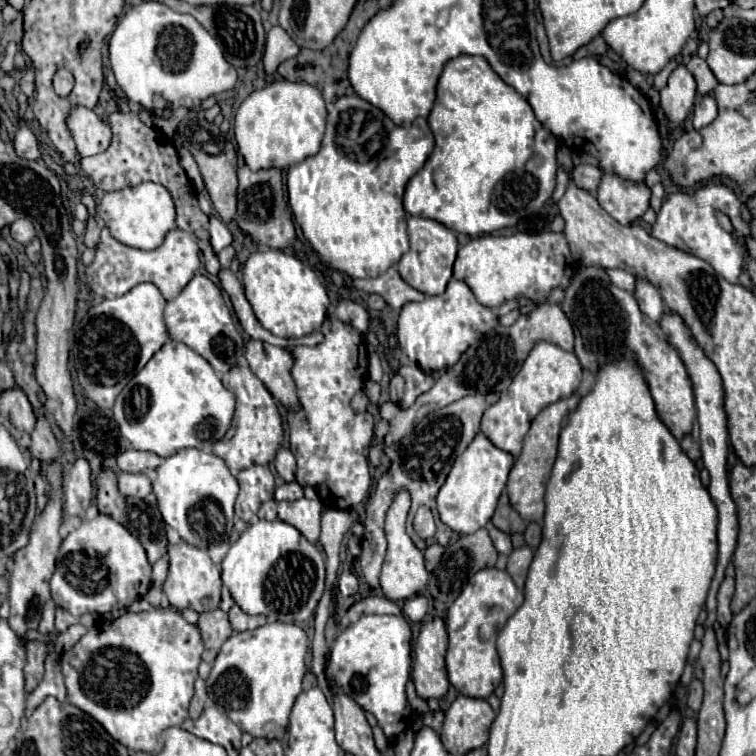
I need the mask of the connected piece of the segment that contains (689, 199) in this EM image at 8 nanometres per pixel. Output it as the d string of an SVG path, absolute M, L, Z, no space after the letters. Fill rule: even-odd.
M706 183L692 193L682 193L682 191L672 193L664 201L660 213L656 215L656 221L652 225L652 237L656 237L680 251L688 251L688 253L704 259L726 281L738 283L738 277L744 271L746 255L748 255L744 239L750 235L750 223L744 221L744 217L742 217L742 205L744 203L742 203L740 195L724 183ZM716 211L730 217L730 221L734 223L734 233L728 233L720 227L720 223L716 219Z

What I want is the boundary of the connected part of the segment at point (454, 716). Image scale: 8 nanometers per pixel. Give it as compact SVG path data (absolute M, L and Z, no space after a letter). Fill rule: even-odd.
M458 695L446 711L440 741L452 755L464 755L486 745L496 713L486 699Z

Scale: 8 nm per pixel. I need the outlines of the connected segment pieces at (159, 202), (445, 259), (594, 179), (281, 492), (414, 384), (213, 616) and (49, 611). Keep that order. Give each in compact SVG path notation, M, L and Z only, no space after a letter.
M152 181L106 193L98 205L98 215L104 219L114 239L138 249L156 249L164 241L164 235L176 227L174 203L168 189Z
M417 216L407 219L410 251L398 261L398 273L410 287L422 291L424 295L442 295L452 277L452 265L458 252L456 233L432 219Z
M576 165L572 169L572 181L584 189L584 191L590 191L594 193L598 189L598 183L600 183L600 177L602 177L602 171L596 167L596 165Z
M298 481L284 483L278 487L278 501L294 501L300 497L304 497L304 487L298 485Z
M402 365L398 371L404 381L406 381L406 389L404 389L404 397L400 401L400 407L408 409L414 403L414 397L418 397L420 393L428 391L430 385L434 385L434 377L424 373L418 365Z
M220 609L202 613L200 621L198 621L198 629L200 629L204 645L206 645L206 651L204 651L202 659L208 661L208 663L214 663L214 659L218 655L218 649L232 635L232 625L228 621L228 613L224 613Z
M50 599L50 601L44 605L42 621L40 621L40 627L38 627L40 633L50 633L50 631L54 631L54 611L56 611L56 605L54 605L54 601Z

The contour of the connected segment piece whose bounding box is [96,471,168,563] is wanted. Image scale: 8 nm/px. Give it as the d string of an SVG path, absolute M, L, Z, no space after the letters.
M104 471L100 477L98 477L98 495L96 495L96 505L98 505L98 511L100 513L106 513L110 515L112 519L116 519L118 523L122 523L130 533L134 533L138 537L138 541L142 543L142 547L146 549L148 553L148 561L150 563L156 563L160 557L166 555L166 549L168 549L168 539L166 539L166 525L162 519L156 519L152 517L148 505L140 499L124 499L120 497L118 489L116 489L116 475L112 471Z

